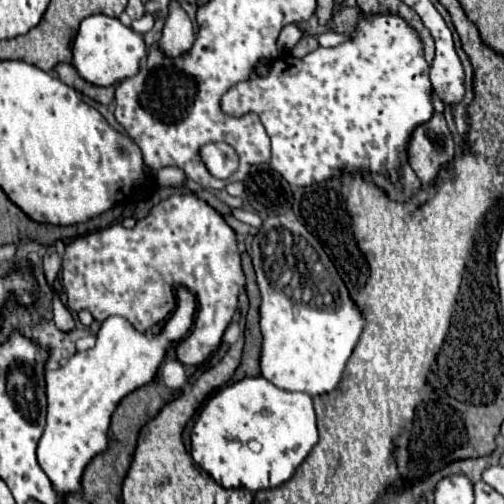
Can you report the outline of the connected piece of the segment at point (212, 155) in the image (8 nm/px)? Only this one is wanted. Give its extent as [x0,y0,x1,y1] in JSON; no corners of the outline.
[202,142,238,180]

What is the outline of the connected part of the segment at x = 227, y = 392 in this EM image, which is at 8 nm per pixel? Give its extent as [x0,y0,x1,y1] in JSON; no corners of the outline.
[192,376,316,492]

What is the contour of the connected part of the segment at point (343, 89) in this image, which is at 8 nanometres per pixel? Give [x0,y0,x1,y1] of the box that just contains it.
[222,14,434,186]

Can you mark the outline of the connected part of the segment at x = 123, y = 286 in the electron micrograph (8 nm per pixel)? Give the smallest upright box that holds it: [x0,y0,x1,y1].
[62,194,246,366]

